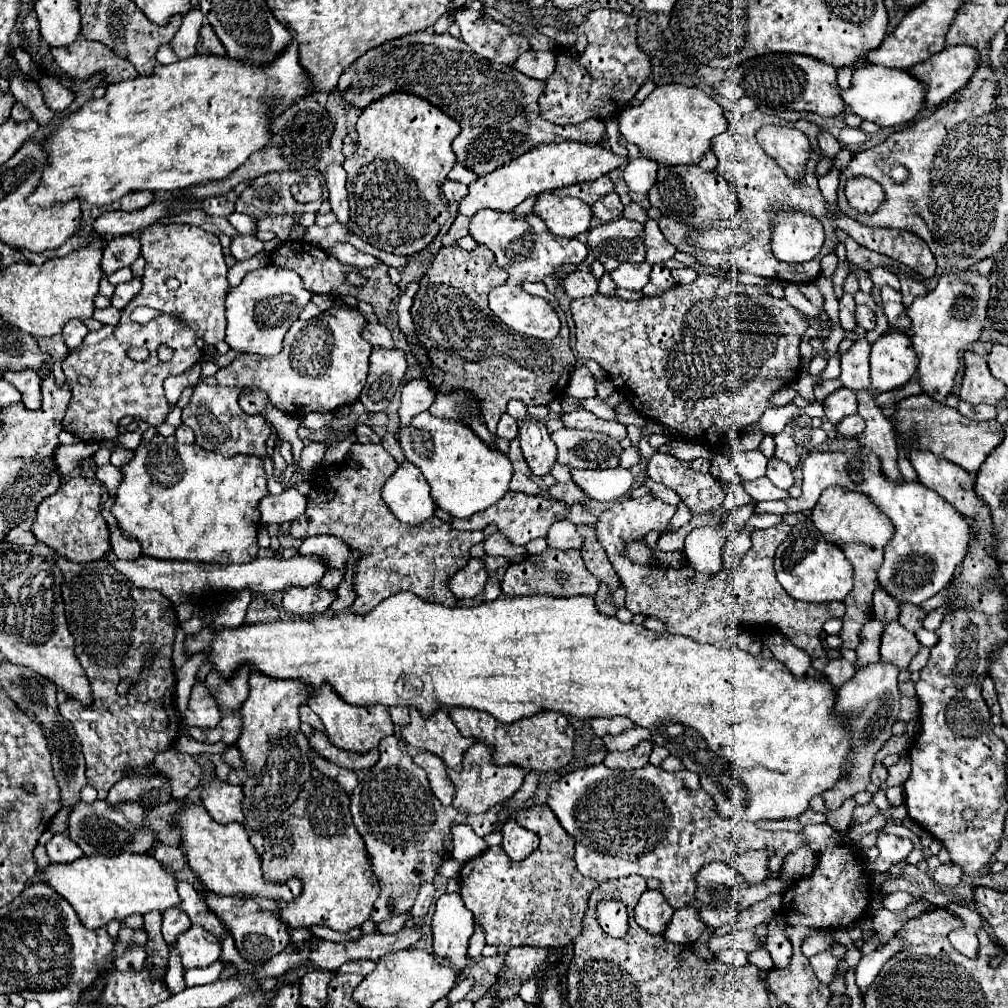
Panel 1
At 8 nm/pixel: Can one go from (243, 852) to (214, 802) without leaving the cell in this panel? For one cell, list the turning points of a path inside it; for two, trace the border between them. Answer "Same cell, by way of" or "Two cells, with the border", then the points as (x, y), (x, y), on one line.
Two cells, with the border (203, 805), (209, 816), (215, 822), (219, 822), (219, 824), (230, 824), (233, 822), (242, 824)

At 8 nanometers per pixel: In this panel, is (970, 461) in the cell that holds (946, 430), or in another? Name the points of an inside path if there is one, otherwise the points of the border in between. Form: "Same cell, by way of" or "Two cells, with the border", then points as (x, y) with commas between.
Same cell, by way of (963, 441)

